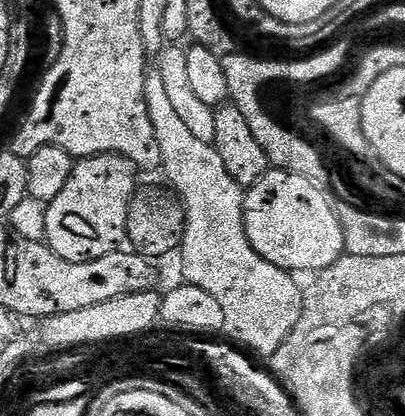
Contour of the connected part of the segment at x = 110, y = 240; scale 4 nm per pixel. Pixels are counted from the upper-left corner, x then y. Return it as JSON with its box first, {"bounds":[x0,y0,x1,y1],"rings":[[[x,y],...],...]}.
{"bounds":[46,155,138,263],"rings":[[[92,155],[88,159],[75,160],[75,162],[72,164],[70,181],[66,181],[66,189],[62,189],[62,193],[58,193],[58,197],[54,197],[54,201],[47,204],[48,212],[46,213],[46,242],[48,248],[50,248],[50,250],[53,251],[58,257],[62,257],[71,263],[89,263],[95,259],[106,257],[111,251],[117,250],[117,248],[119,248],[126,239],[127,213],[138,188],[138,182],[136,182],[136,171],[138,171],[137,164],[133,163],[132,160],[127,159],[125,155]]]}

